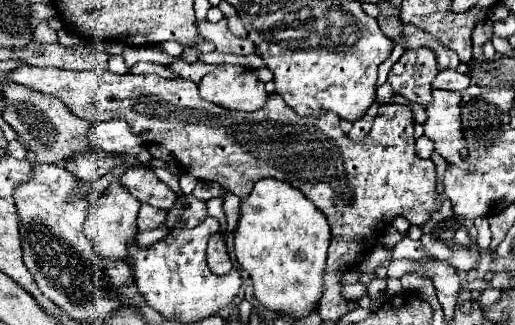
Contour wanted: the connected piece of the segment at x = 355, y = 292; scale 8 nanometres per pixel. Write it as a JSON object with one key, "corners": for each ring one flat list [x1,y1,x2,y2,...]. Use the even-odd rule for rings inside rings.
{"corners":[[354,284,354,286,344,286,344,296,348,298,348,300,360,300,364,294,368,292,368,288,366,288,366,284]]}

